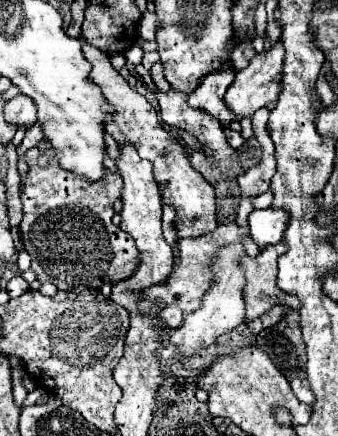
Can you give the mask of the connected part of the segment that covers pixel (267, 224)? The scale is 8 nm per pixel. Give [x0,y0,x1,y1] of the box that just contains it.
[249,210,287,248]

